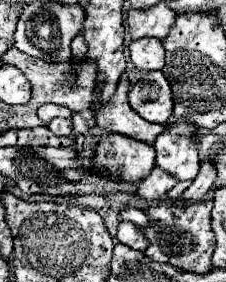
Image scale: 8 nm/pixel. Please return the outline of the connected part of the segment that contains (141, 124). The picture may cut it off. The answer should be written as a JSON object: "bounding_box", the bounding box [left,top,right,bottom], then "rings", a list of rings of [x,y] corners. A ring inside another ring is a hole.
{"bounding_box":[95,73,169,145],"rings":[[[127,73],[121,77],[117,93],[111,97],[111,101],[103,107],[95,107],[95,119],[99,127],[103,127],[107,133],[119,133],[143,143],[153,145],[157,135],[161,135],[169,125],[157,125],[141,119],[129,105],[127,93],[129,85],[123,85],[127,81]]]}

